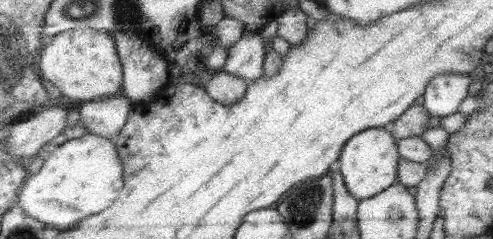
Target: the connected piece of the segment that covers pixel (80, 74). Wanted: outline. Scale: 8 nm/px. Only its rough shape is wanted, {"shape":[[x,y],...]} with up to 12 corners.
{"shape":[[107,31],[44,41],[40,76],[71,100],[115,97],[122,64]]}

